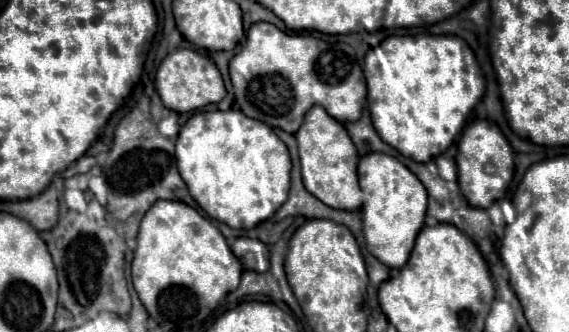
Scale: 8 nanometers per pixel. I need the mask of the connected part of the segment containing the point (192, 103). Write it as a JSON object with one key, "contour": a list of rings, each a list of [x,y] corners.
{"contour":[[[177,48],[175,52],[165,56],[165,60],[157,70],[155,86],[163,104],[175,112],[191,112],[207,104],[221,102],[225,98],[225,84],[217,66],[209,58],[187,48]]]}

